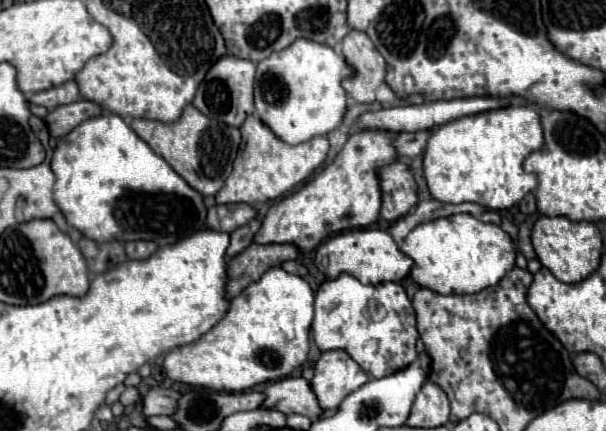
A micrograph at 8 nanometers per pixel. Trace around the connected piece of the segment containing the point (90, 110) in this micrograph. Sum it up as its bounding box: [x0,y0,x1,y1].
[44,100,102,138]

